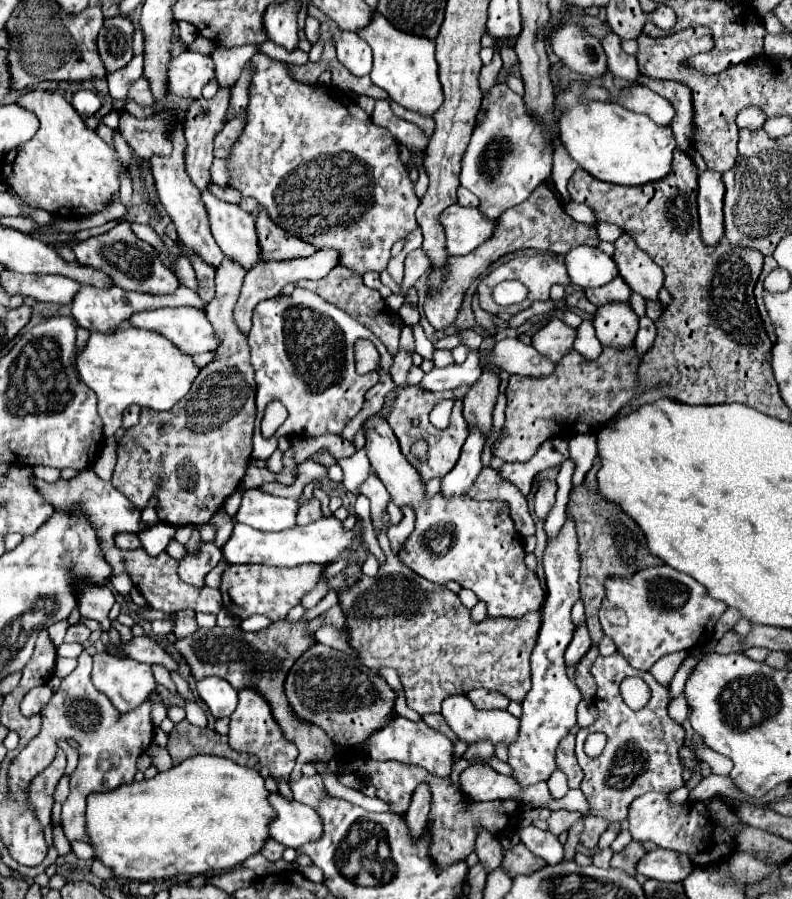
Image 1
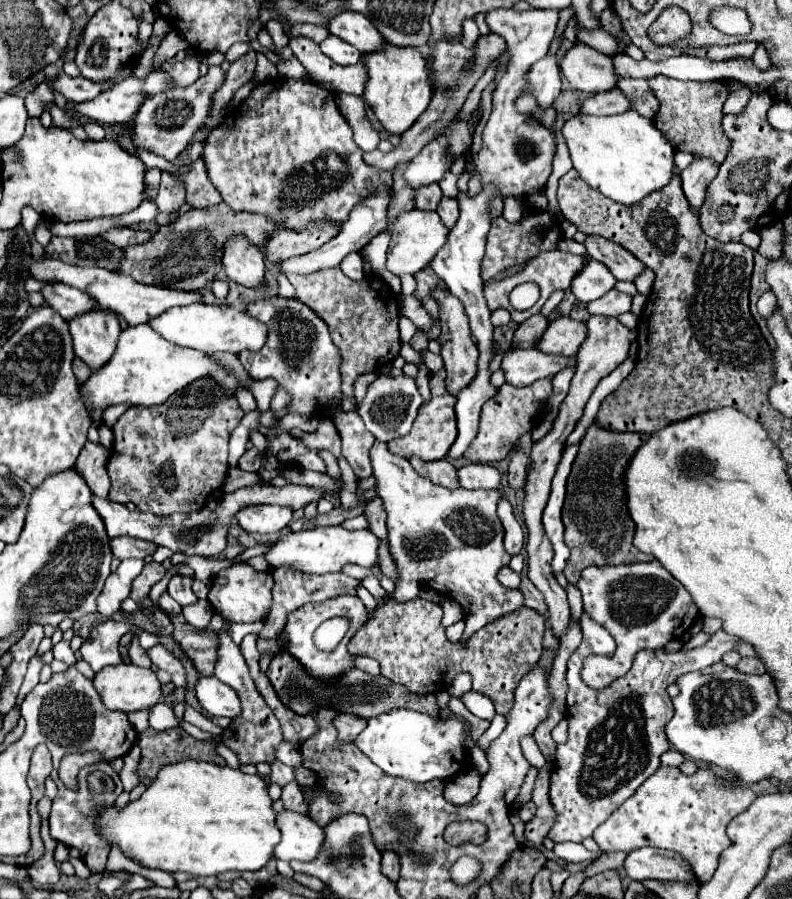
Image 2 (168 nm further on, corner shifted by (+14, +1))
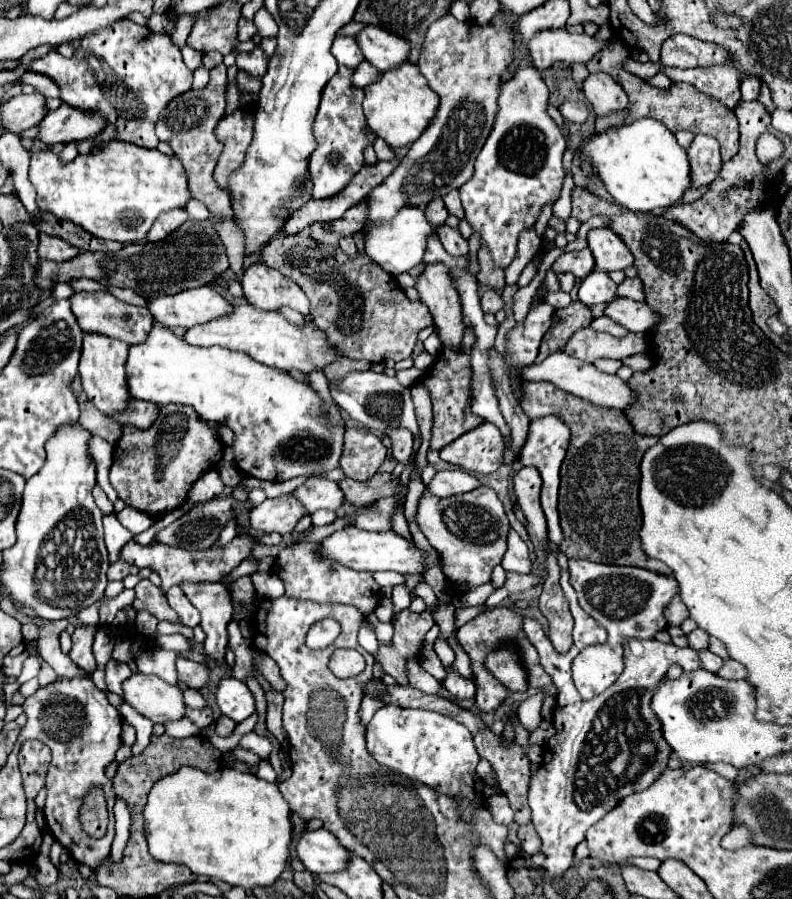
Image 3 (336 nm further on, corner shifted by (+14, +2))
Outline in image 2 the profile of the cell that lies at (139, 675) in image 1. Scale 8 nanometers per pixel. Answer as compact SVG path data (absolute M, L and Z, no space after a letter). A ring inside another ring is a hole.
M119 664L119 666L109 666L101 672L95 674L93 684L97 688L97 692L103 698L103 704L111 710L121 710L121 712L133 712L133 710L151 710L155 704L163 702L167 706L175 704L175 694L163 694L161 690L161 682L155 676L153 670L147 668L139 668L133 664Z

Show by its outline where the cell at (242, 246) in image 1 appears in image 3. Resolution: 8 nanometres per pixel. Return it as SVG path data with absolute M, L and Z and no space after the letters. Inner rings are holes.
M251 263L245 269L241 287L247 301L259 309L275 311L281 305L287 305L303 315L309 315L309 299L297 283L281 275L277 269L265 267L265 263Z

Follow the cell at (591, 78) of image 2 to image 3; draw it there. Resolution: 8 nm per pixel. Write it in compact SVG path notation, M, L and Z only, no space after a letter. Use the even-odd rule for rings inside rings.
M605 71L589 73L587 79L583 81L583 93L593 105L593 111L597 115L605 115L609 111L617 111L627 105L625 89Z

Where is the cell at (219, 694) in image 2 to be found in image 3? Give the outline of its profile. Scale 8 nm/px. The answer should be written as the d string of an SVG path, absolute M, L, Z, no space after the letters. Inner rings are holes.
M225 677L219 681L215 691L215 701L223 715L231 717L235 723L241 723L255 711L255 701L251 691L243 681Z

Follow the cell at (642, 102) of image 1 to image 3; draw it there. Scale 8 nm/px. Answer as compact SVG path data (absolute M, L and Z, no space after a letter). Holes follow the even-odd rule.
M567 101L559 107L559 113L573 123L585 123L589 117L589 107L581 101Z

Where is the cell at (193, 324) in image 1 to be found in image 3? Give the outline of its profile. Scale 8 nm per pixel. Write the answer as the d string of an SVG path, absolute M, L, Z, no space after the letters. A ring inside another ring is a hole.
M249 303L233 305L233 311L229 315L211 319L203 325L189 327L183 333L183 339L191 345L201 345L201 347L219 345L229 351L241 351L253 357L255 361L265 363L269 367L277 367L281 371L299 369L303 373L309 373L315 367L323 369L335 357L339 357L339 353L329 345L325 333L315 329L311 323L305 321L305 325L299 329L289 321L285 321L277 311L261 311Z

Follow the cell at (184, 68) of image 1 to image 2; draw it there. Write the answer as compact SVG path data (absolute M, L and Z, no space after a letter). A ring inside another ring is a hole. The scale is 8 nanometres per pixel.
M157 70L147 80L129 76L123 82L103 90L101 96L75 104L73 112L77 118L89 118L99 124L127 122L127 118L139 110L143 96L153 96L167 88L171 88L169 80Z

